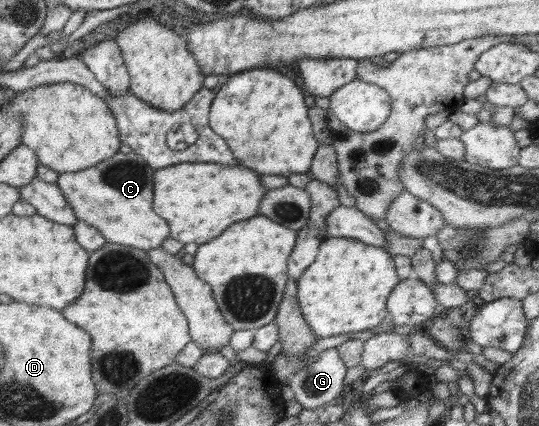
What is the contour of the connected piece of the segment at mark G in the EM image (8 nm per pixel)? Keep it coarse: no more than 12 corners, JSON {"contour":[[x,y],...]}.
{"contour":[[325,349],[292,374],[302,409],[337,402],[348,367]]}

